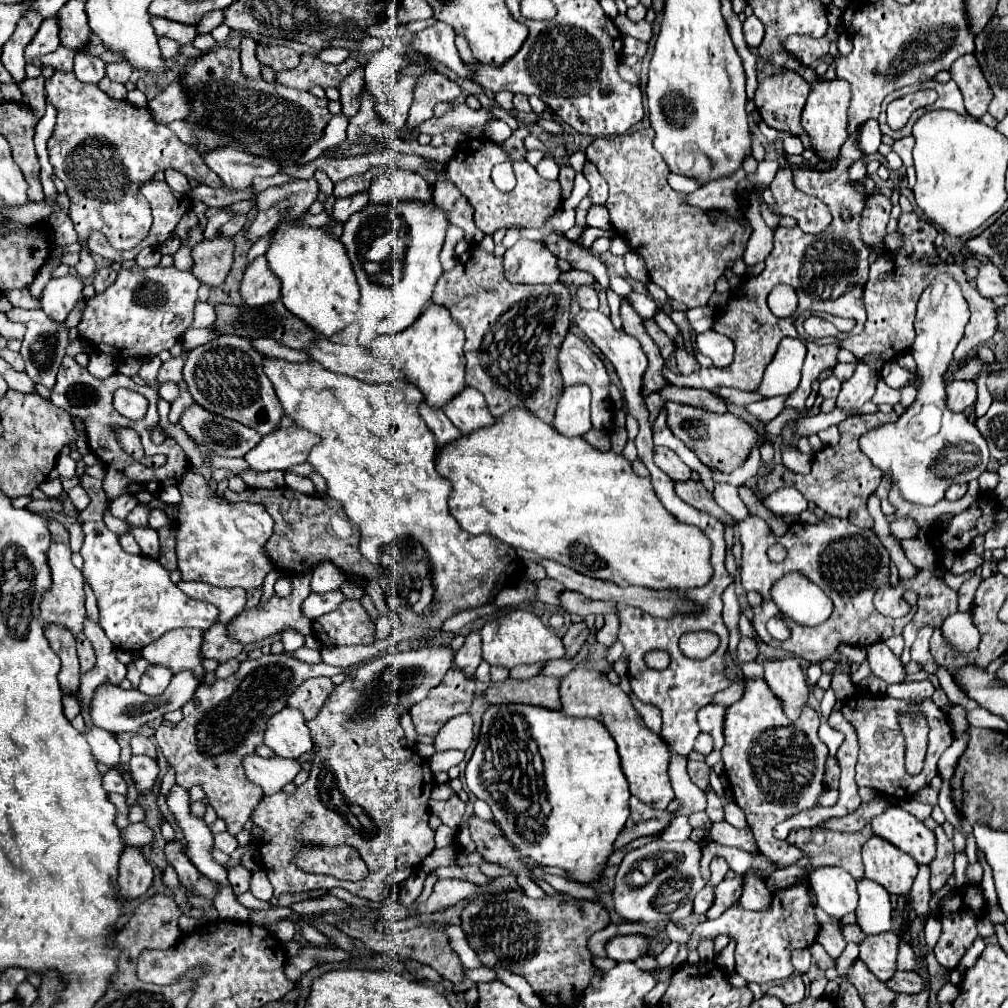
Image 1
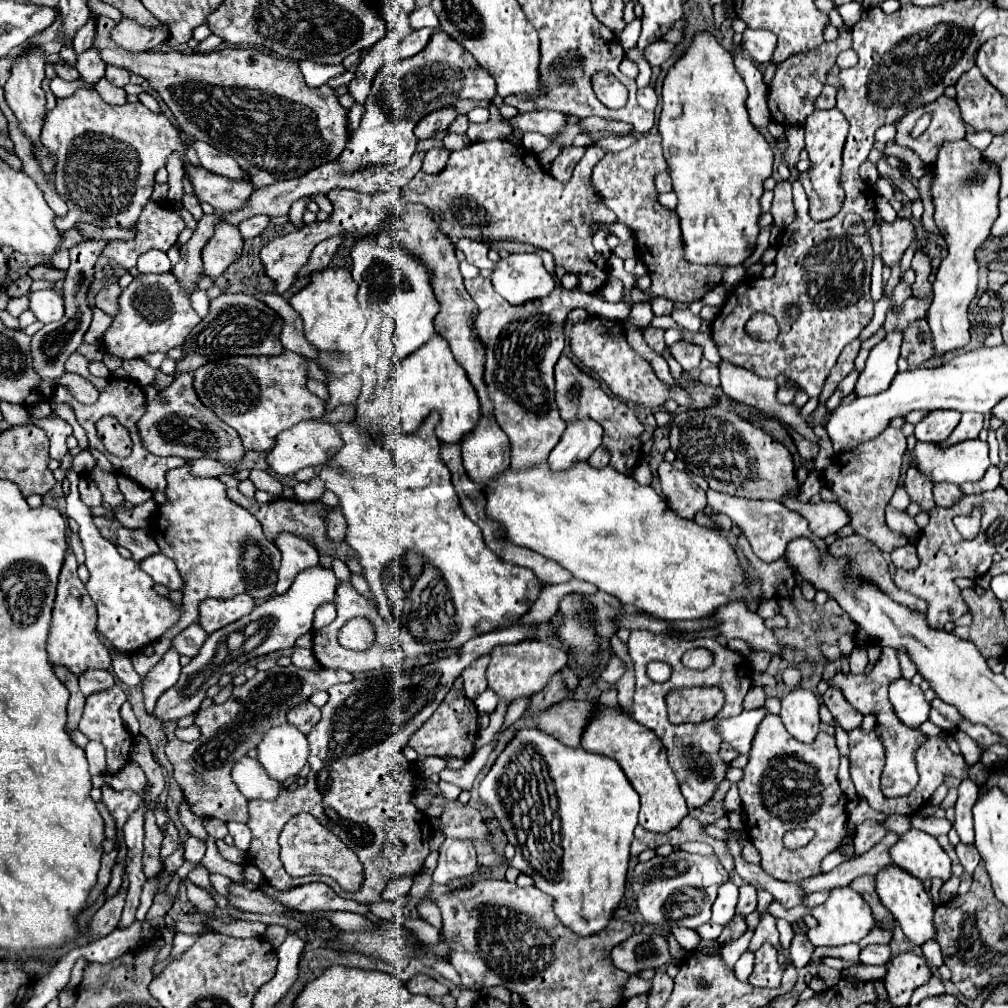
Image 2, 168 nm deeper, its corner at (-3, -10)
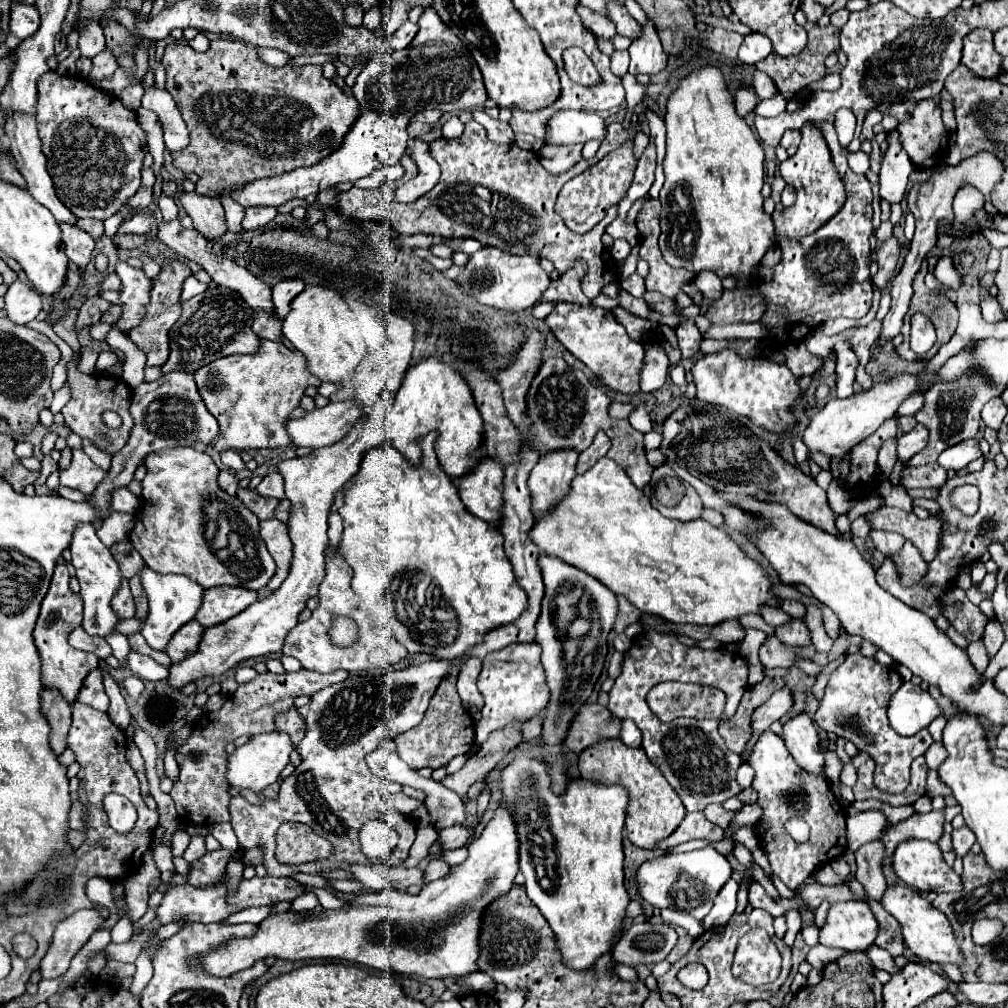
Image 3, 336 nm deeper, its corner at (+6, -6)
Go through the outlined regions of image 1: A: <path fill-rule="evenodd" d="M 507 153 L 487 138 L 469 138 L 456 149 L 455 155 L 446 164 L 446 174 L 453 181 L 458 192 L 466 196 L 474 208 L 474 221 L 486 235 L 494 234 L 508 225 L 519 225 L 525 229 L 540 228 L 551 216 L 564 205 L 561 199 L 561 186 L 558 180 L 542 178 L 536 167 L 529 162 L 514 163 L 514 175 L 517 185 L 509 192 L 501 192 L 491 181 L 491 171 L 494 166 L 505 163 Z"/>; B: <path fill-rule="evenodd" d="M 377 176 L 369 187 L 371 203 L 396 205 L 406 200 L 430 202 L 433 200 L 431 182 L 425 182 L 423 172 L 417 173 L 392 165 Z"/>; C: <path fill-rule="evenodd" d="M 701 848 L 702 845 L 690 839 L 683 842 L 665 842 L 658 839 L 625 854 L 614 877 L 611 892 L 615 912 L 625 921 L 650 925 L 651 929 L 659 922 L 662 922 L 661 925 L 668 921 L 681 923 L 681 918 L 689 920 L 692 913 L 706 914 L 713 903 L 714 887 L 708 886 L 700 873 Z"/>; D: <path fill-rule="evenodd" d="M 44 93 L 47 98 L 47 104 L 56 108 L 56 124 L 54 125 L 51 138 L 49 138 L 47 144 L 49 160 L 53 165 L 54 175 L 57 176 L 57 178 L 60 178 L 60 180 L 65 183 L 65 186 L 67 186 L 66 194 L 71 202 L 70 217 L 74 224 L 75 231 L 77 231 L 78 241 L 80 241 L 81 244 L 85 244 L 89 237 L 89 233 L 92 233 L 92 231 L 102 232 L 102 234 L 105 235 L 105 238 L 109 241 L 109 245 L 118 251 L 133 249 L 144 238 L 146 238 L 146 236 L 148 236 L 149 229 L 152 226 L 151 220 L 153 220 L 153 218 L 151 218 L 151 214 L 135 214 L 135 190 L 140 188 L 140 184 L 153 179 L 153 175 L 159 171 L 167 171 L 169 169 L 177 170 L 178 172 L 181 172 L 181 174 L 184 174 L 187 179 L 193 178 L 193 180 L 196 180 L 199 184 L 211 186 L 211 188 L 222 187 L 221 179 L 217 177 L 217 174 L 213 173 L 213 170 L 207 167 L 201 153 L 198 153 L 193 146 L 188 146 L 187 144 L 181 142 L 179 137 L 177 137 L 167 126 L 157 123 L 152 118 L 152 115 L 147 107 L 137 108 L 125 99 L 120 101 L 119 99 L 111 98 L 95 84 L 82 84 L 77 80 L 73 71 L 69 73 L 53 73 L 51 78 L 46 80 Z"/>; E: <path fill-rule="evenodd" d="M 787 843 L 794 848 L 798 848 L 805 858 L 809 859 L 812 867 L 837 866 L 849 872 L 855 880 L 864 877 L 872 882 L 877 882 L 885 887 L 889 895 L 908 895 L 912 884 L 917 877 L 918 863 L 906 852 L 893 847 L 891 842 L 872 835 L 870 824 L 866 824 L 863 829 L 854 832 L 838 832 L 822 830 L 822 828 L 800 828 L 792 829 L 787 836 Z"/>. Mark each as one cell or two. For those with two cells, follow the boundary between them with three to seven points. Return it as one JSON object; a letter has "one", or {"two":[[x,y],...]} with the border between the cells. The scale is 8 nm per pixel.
{"A":"one","B":"one","C":{"two":[[706,883],[693,897],[693,912]]},"D":"one","E":{"two":[[872,835],[860,847],[861,866],[864,876]]}}

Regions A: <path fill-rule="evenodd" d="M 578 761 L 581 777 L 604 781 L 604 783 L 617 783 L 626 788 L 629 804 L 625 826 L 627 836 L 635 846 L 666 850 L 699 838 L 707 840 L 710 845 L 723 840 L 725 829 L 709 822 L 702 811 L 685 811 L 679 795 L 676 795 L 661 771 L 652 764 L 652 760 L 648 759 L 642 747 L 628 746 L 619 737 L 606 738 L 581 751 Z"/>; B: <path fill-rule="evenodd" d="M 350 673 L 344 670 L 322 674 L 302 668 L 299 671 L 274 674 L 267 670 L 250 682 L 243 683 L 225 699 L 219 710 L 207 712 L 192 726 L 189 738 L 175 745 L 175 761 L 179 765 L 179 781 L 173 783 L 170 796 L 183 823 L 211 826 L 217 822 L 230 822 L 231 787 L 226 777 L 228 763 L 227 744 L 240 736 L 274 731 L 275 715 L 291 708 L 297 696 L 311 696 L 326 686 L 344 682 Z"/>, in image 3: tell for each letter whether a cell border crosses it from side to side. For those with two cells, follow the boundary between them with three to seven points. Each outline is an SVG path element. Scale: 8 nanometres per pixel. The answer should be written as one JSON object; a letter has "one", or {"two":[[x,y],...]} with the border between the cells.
{"A":{"two":[[686,812],[678,826],[654,847]]},"B":"one"}

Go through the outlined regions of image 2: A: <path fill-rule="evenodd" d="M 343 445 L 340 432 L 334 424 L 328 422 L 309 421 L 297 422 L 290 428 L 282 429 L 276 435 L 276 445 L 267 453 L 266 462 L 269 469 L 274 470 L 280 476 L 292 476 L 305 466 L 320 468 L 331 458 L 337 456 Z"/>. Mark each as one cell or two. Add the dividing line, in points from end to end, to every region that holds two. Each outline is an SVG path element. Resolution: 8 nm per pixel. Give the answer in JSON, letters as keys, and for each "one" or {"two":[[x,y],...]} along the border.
{"A":"one"}

